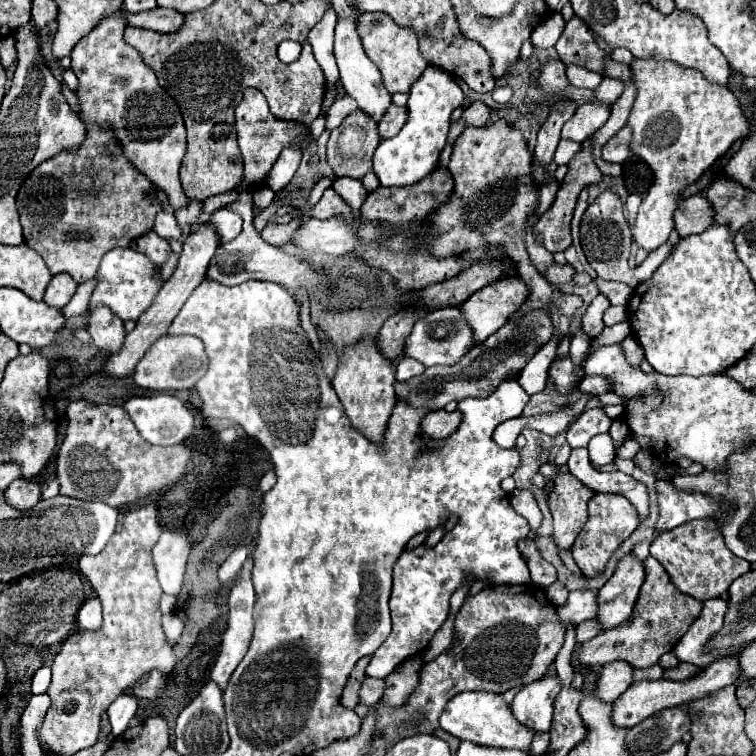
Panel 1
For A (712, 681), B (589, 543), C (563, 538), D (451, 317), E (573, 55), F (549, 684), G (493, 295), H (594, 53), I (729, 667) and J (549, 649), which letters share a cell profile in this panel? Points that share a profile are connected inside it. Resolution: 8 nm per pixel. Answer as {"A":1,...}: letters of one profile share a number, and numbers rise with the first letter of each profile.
{"A":1,"B":2,"C":3,"D":4,"E":5,"F":6,"G":7,"H":5,"I":1,"J":8}

